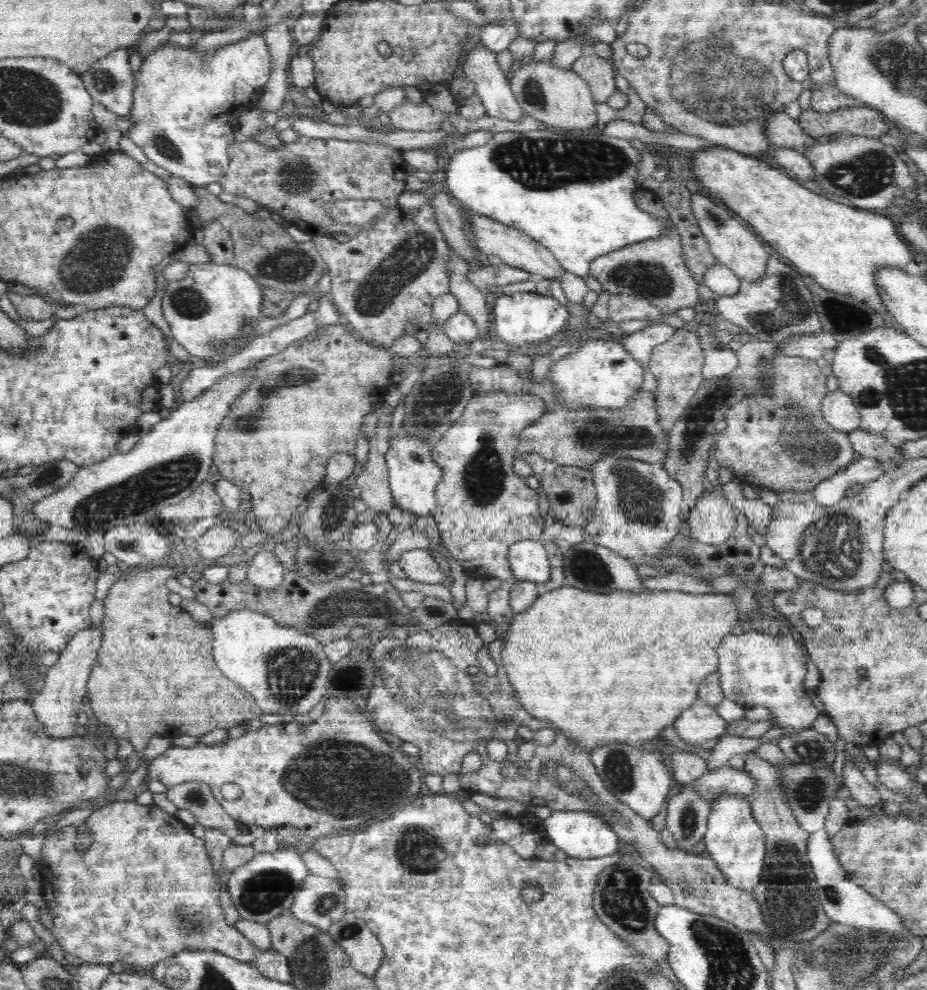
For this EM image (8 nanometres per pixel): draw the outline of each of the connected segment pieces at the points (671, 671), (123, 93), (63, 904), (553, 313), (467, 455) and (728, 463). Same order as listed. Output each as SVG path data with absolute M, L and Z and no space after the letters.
M562 586L539 596L534 604L528 607L528 610L516 614L514 621L509 625L507 635L503 638L501 661L507 674L507 680L518 698L518 704L522 705L523 709L532 717L547 721L549 726L560 734L566 732L566 736L572 738L570 742L567 742L568 744L577 745L588 752L596 746L609 746L614 742L622 742L629 746L649 745L657 739L666 726L673 724L684 710L688 710L699 699L699 687L710 673L718 670L719 660L716 653L718 645L724 637L734 632L740 623L738 614L739 610L734 599L716 593L692 595L671 591L650 592L644 590L642 594L624 593L624 591L597 594Z
M126 47L101 58L86 73L80 74L93 101L100 102L118 117L129 116L134 110L134 76Z
M112 802L108 806L95 809L92 814L85 820L86 826L89 828L92 844L86 851L78 851L75 848L77 840L79 825L65 826L58 830L52 836L46 838L43 848L41 850L41 857L38 863L41 876L40 882L41 892L47 904L48 910L52 915L52 934L62 946L65 952L74 954L76 958L82 958L84 962L92 965L104 964L111 965L114 962L121 960L128 964L128 970L131 972L147 973L147 970L154 969L158 962L166 961L166 958L173 958L176 954L182 953L184 950L205 950L205 952L214 952L235 958L240 962L250 962L258 950L256 946L250 943L249 939L245 937L235 925L230 925L224 918L223 907L221 906L219 895L222 877L216 875L216 869L212 867L210 855L204 846L205 841L200 838L195 838L191 834L191 828L171 815L168 812L160 809L158 805L152 803L151 805L141 805L134 802Z
M519 292L502 295L493 302L494 330L502 339L502 345L513 348L528 348L548 342L552 336L561 334L570 316L567 306L556 299L535 292Z
M520 391L480 394L469 401L463 413L433 448L434 461L444 467L445 474L436 486L436 508L430 515L436 521L441 544L463 567L468 579L485 580L494 577L504 580L507 584L514 584L514 573L508 563L510 546L514 545L514 542L538 541L541 538L545 525L538 512L538 497L525 479L515 473L513 466L517 458L520 432L541 418L546 409L544 399L538 395L526 396L526 393Z
M779 356L774 362L773 374L766 395L744 397L724 412L726 428L716 433L711 452L722 468L730 469L746 485L769 488L777 495L783 492L812 492L823 480L834 476L840 468L854 461L854 447L848 433L834 430L822 416L821 402L829 393L821 367L814 360L802 357Z

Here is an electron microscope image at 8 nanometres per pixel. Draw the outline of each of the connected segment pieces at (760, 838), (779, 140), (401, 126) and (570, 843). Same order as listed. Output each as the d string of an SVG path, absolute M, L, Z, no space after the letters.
M721 794L709 808L708 832L704 844L717 866L722 868L727 884L748 892L760 885L766 858L764 832L752 816L751 803L746 797L734 794Z
M784 112L771 115L767 119L766 131L767 139L772 147L792 149L803 153L804 149L815 146L816 138L806 134L800 124Z
M408 98L388 113L391 127L400 131L433 131L440 129L445 121L448 122L447 115L434 110L424 100L421 105L413 104Z
M552 811L542 822L543 830L552 839L552 844L563 850L568 857L588 859L608 856L616 853L622 845L613 827L604 818L590 811Z

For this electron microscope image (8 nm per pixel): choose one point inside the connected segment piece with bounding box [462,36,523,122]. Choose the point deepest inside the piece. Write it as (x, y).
(481, 66)

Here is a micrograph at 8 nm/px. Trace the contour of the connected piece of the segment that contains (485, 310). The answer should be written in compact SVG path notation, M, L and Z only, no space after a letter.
M450 246L449 278L450 292L460 303L459 310L469 316L480 330L480 336L488 336L490 326L490 309L486 303L484 292L478 290L468 279L467 272L471 269L470 262L463 260Z

